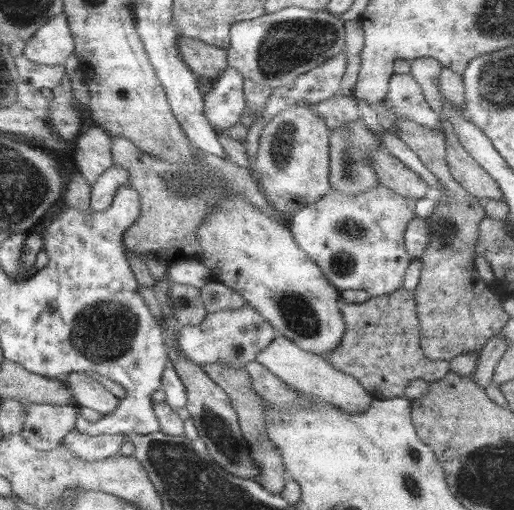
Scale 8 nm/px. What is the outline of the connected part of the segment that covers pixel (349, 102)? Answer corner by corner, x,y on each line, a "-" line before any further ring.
337,93
333,97
319,103
301,101
299,104
307,104
313,110
317,110
317,114
323,118
329,129
344,125
345,122
350,122
360,117
355,95
345,96

